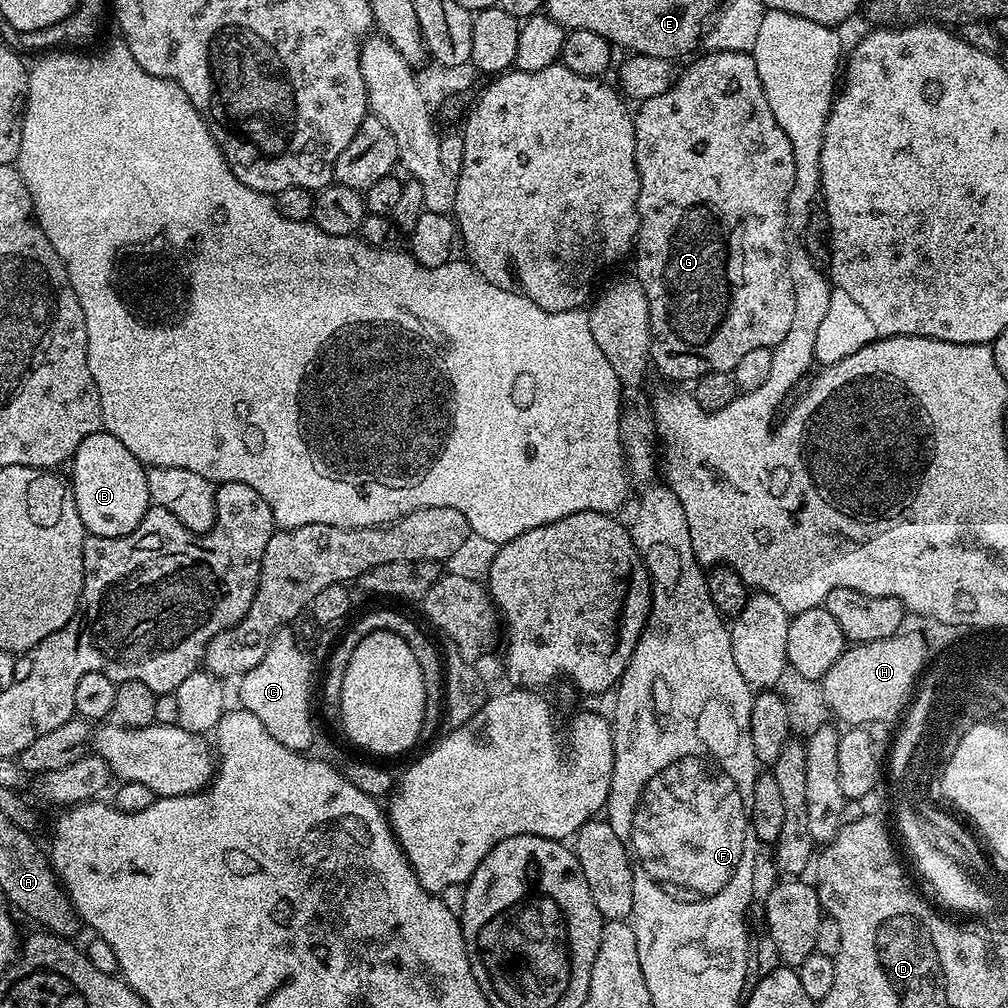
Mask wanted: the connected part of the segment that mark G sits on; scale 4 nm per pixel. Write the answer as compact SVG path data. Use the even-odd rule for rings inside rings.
M705 51L705 56L697 55L691 61L692 65L684 73L677 75L673 79L672 85L666 90L666 94L658 94L649 100L639 101L638 107L634 112L634 134L636 135L636 165L640 175L640 197L638 198L638 210L640 211L640 229L636 232L634 241L634 257L636 256L635 279L639 280L642 290L648 299L650 306L650 330L652 331L652 354L650 357L654 368L657 368L662 375L668 380L689 380L695 382L701 376L711 372L732 372L738 366L740 359L744 357L749 350L758 350L759 348L776 347L782 338L786 338L787 332L790 331L790 322L794 322L794 290L790 282L788 273L788 247L784 232L788 228L788 199L790 190L794 190L794 150L790 150L790 138L786 138L786 133L782 131L782 126L774 118L774 110L770 110L770 102L766 102L766 90L762 90L762 78L758 78L758 66L754 62L751 52L717 52Z

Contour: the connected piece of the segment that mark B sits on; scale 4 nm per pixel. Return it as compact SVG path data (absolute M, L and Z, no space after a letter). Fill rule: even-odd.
M101 430L82 438L82 446L72 455L71 468L70 487L87 535L118 538L142 522L150 507L146 468L114 434Z

